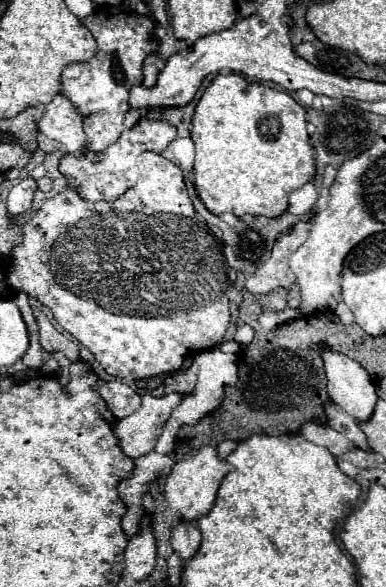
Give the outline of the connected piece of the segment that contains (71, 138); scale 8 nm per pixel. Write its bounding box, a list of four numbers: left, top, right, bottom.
[39,92,87,154]

